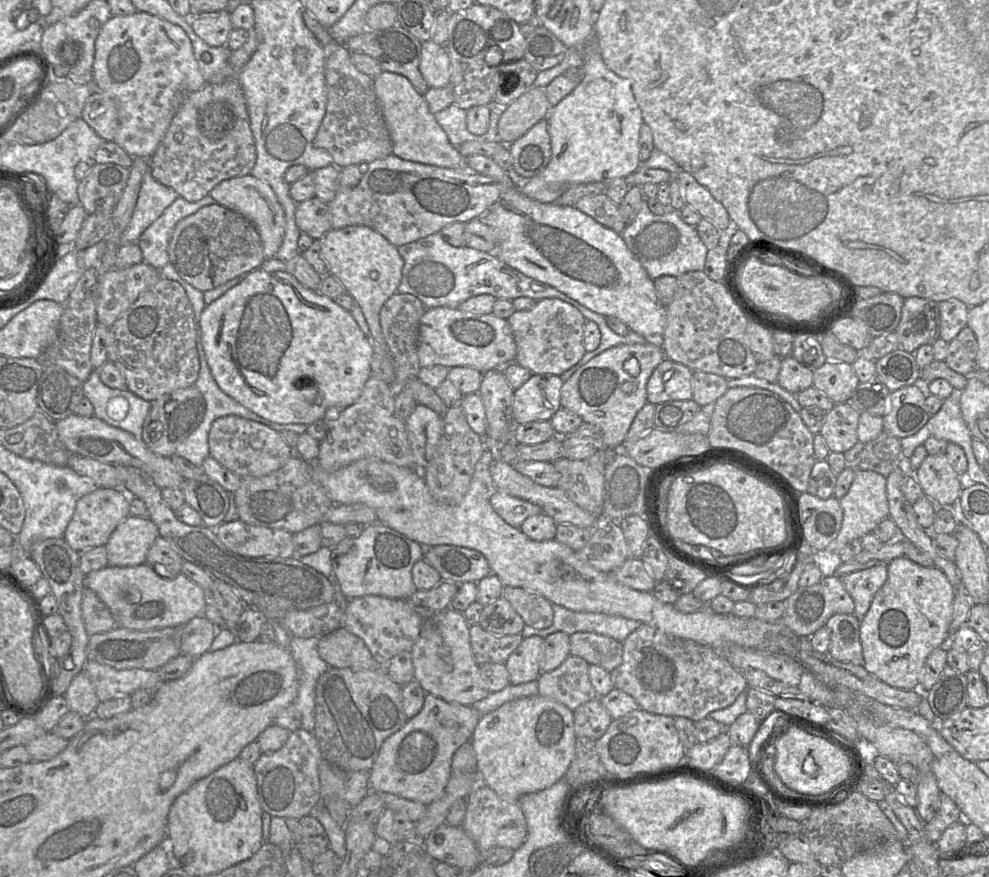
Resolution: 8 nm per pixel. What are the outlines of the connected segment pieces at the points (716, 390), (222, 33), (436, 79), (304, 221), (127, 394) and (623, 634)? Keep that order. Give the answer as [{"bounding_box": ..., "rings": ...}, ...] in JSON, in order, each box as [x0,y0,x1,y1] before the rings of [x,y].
[{"bounding_box":[692,371,727,408],"rings":[[[693,371],[692,399],[701,408],[711,407],[727,390],[727,379],[724,377],[703,371]]]},{"bounding_box":[191,9,233,46],"rings":[[[230,9],[191,17],[194,32],[209,46],[226,46],[233,29]]]},{"bounding_box":[419,39,450,88],"rings":[[[430,39],[422,42],[419,70],[429,88],[450,85],[450,58],[446,47]]]},{"bounding_box":[295,197,331,239],"rings":[[[314,197],[297,203],[295,222],[301,233],[321,239],[331,228],[328,204]]]},{"bounding_box":[83,370,152,439],"rings":[[[95,370],[83,383],[83,394],[91,402],[95,417],[141,439],[152,401],[144,400],[128,389],[118,390],[106,386]]]},{"bounding_box":[520,603,643,643],"rings":[[[551,603],[553,610],[553,623],[546,629],[536,629],[524,625],[520,633],[524,638],[540,636],[542,638],[555,632],[565,632],[569,636],[576,632],[595,632],[611,637],[621,643],[643,623],[621,616],[603,613],[575,612]]]}]

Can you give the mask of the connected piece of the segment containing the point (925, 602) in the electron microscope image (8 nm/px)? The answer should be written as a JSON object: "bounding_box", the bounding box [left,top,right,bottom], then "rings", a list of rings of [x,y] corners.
{"bounding_box":[860,556,956,689],"rings":[[[905,556],[892,560],[887,567],[887,580],[875,594],[868,612],[860,621],[863,666],[869,673],[892,687],[918,689],[927,657],[935,649],[949,643],[956,588],[939,568],[921,566]]]}

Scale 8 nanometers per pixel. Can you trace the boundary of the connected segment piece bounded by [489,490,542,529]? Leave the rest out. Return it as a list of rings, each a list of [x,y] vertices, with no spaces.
[[[497,490],[491,491],[489,503],[506,523],[518,529],[525,519],[542,512],[539,506],[531,502]]]

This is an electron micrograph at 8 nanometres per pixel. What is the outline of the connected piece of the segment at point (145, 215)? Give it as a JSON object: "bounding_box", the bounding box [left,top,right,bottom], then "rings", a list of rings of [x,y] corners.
{"bounding_box":[120,159,179,247],"rings":[[[149,159],[149,169],[145,172],[142,179],[142,184],[138,193],[137,202],[133,211],[133,214],[131,216],[131,219],[129,221],[129,224],[127,225],[126,229],[124,230],[123,234],[120,238],[120,247],[128,244],[134,244],[137,242],[138,238],[141,236],[141,234],[154,222],[156,221],[164,212],[164,210],[169,207],[174,200],[176,200],[179,197],[179,195],[171,188],[161,184],[157,180],[154,179],[154,177],[151,174],[150,171],[150,159]]]}

